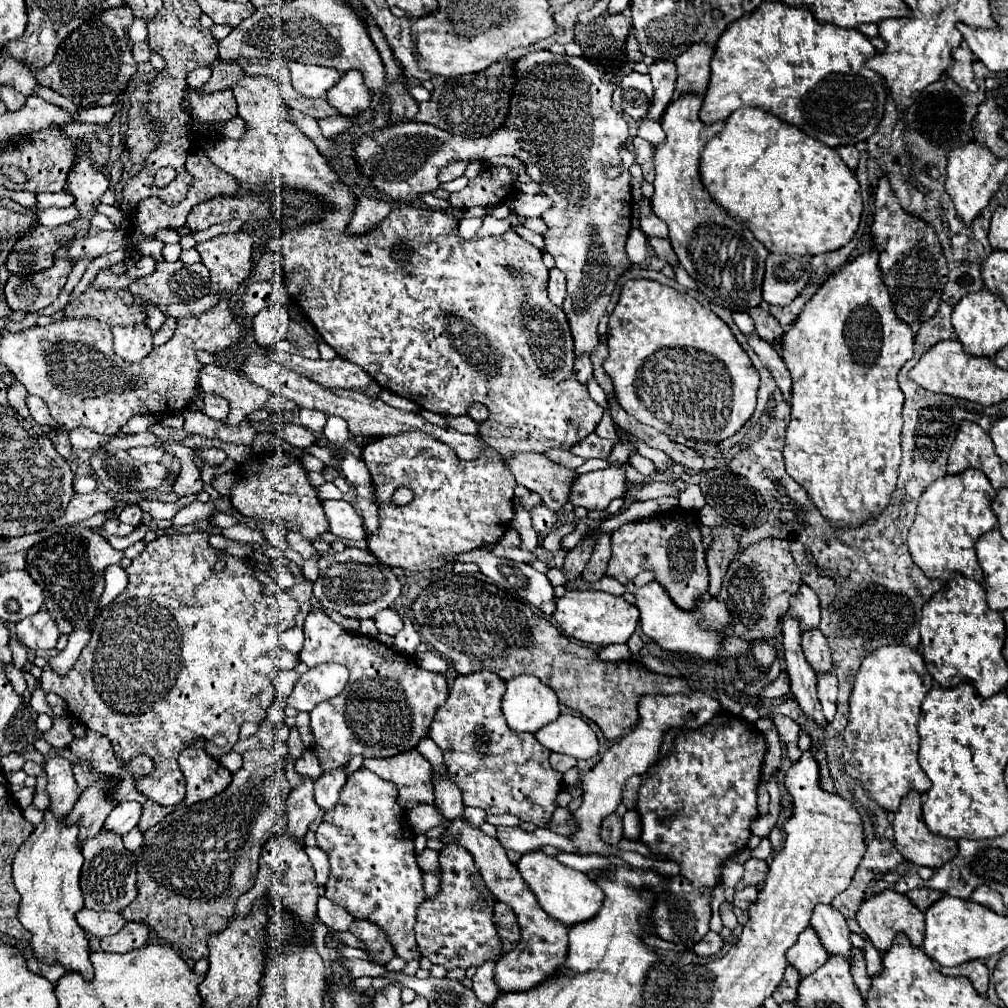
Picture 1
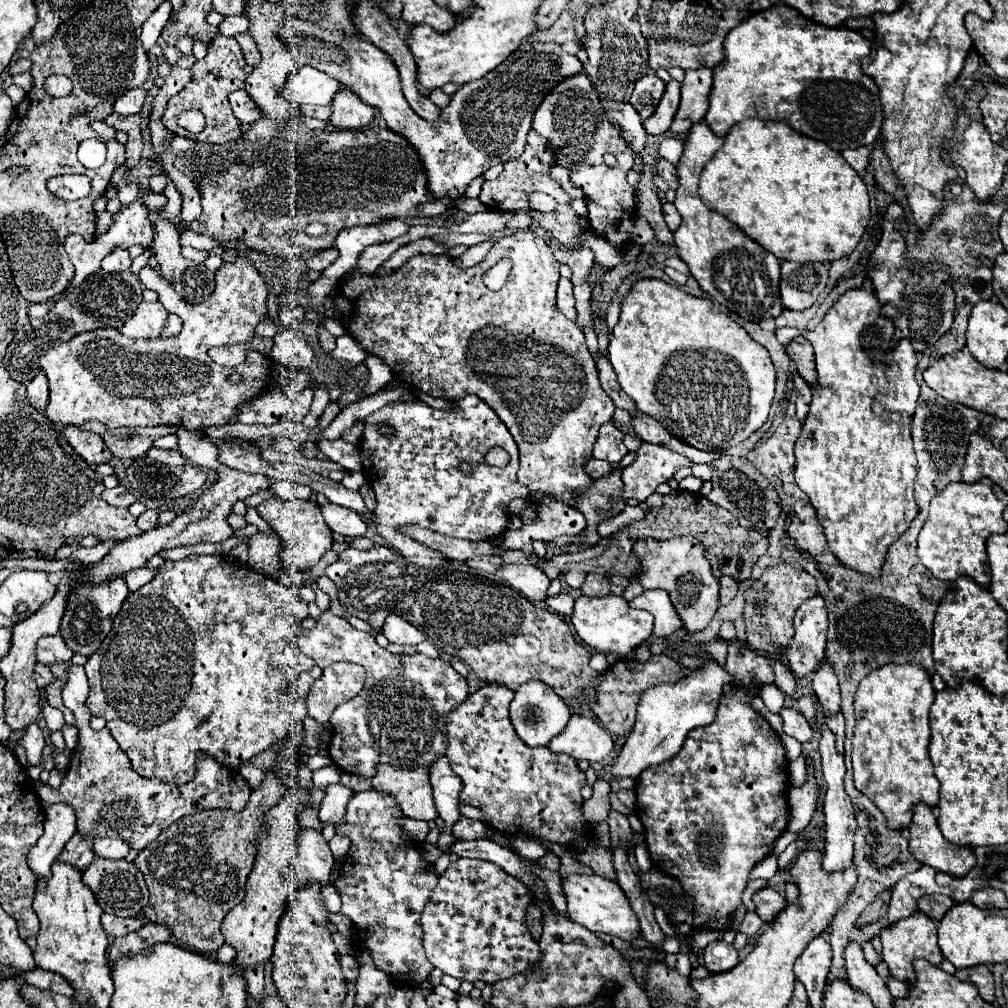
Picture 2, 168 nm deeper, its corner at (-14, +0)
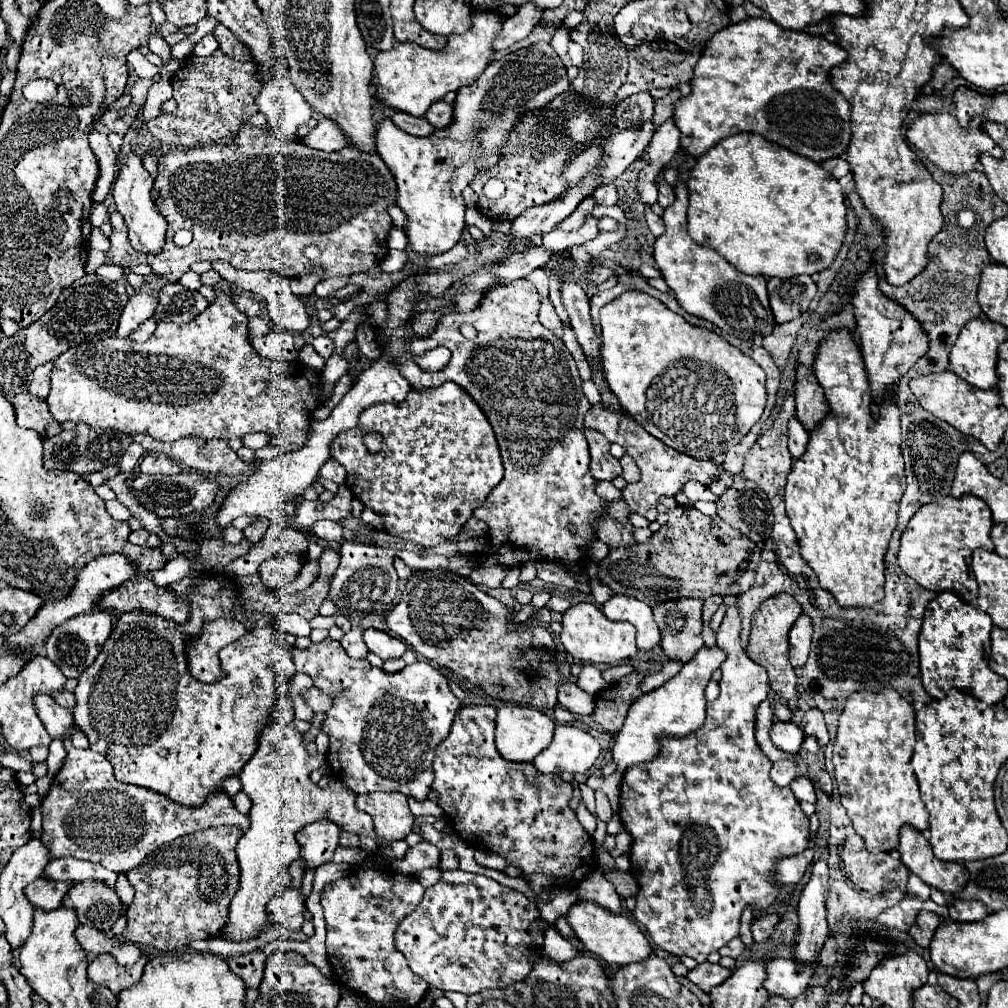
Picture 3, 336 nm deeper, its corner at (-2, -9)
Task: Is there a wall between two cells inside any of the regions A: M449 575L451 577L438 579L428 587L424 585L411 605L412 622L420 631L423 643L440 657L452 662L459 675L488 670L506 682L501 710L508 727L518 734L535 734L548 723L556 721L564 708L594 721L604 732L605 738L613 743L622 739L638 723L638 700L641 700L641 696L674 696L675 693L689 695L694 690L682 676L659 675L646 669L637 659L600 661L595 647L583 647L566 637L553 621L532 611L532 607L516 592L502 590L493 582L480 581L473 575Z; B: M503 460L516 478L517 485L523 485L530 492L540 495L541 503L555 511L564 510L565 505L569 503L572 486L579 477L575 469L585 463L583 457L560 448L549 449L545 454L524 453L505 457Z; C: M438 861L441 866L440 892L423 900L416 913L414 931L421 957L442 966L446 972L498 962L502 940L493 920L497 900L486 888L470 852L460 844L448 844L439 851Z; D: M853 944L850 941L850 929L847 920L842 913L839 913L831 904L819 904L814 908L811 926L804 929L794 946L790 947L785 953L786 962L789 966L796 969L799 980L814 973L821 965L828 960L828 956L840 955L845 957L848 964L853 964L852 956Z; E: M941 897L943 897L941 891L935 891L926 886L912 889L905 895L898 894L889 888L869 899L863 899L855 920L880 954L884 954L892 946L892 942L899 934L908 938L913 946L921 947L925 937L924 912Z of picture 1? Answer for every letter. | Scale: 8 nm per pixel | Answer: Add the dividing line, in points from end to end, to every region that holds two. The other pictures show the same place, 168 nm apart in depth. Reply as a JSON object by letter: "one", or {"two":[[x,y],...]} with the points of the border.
{"A":{"two":[[506,682],[510,678],[522,673],[537,676],[553,692],[563,707]]},"B":{"two":[[545,453],[555,462],[574,470]]},"C":"one","D":{"two":[[811,926],[817,934],[819,943],[828,955]]},"E":{"two":[[905,895],[914,904],[923,912]]}}

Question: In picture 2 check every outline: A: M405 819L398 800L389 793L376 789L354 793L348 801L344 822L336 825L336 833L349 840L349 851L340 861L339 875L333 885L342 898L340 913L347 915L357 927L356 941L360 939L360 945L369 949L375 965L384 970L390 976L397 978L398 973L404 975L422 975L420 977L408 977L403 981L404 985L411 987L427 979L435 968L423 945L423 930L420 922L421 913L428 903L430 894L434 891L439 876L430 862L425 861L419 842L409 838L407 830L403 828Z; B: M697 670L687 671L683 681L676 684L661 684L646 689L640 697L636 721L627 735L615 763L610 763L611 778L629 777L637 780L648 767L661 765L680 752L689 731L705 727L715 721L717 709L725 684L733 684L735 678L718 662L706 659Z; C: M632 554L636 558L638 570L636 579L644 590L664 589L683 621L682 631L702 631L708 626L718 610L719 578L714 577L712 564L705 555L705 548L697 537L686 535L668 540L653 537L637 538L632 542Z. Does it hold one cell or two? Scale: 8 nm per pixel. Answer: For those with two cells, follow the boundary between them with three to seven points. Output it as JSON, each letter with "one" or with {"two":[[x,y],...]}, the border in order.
{"A":"one","B":"one","C":"one"}

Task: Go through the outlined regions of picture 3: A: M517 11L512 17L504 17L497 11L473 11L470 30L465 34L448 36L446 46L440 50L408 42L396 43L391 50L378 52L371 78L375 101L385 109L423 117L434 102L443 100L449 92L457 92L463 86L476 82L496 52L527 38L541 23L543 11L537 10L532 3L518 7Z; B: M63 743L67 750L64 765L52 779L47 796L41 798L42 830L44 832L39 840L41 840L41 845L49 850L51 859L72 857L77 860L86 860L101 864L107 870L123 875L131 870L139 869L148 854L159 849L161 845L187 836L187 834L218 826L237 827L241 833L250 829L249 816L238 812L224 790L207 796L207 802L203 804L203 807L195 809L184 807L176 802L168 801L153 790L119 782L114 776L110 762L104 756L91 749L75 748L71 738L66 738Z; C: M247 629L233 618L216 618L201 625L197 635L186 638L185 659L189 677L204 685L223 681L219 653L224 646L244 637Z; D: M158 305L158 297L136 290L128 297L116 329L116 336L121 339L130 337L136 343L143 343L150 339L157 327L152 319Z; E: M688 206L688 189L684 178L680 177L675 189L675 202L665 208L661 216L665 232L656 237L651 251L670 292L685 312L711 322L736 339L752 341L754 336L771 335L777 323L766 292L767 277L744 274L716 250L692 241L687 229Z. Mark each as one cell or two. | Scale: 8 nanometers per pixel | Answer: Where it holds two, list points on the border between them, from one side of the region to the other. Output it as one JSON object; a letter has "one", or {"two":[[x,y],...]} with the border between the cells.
{"A":{"two":[[505,17],[499,31],[491,42],[491,49],[495,52]]},"B":"one","C":"one","D":{"two":[[151,319],[149,318],[141,323],[129,336]]},"E":"one"}

